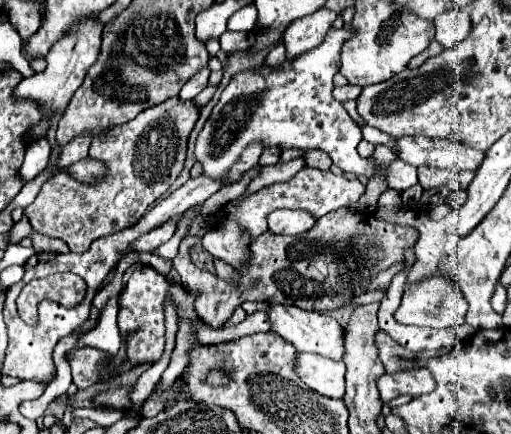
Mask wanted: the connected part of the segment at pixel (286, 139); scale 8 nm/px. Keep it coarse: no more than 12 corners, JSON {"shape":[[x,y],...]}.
{"shape":[[342,44],[234,76],[196,142],[222,178],[250,142],[328,152],[366,178],[360,126],[332,96]]}

